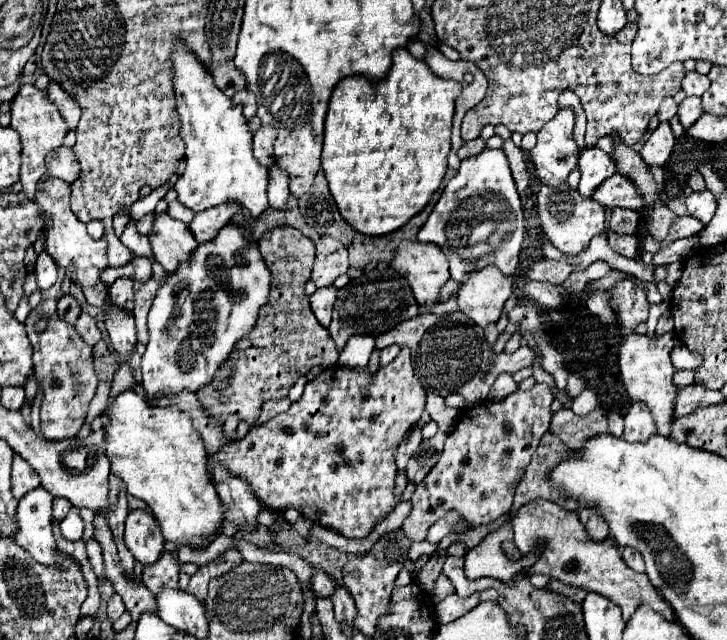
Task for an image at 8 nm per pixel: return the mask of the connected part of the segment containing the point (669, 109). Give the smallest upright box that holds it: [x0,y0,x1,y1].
[657,98,677,120]

